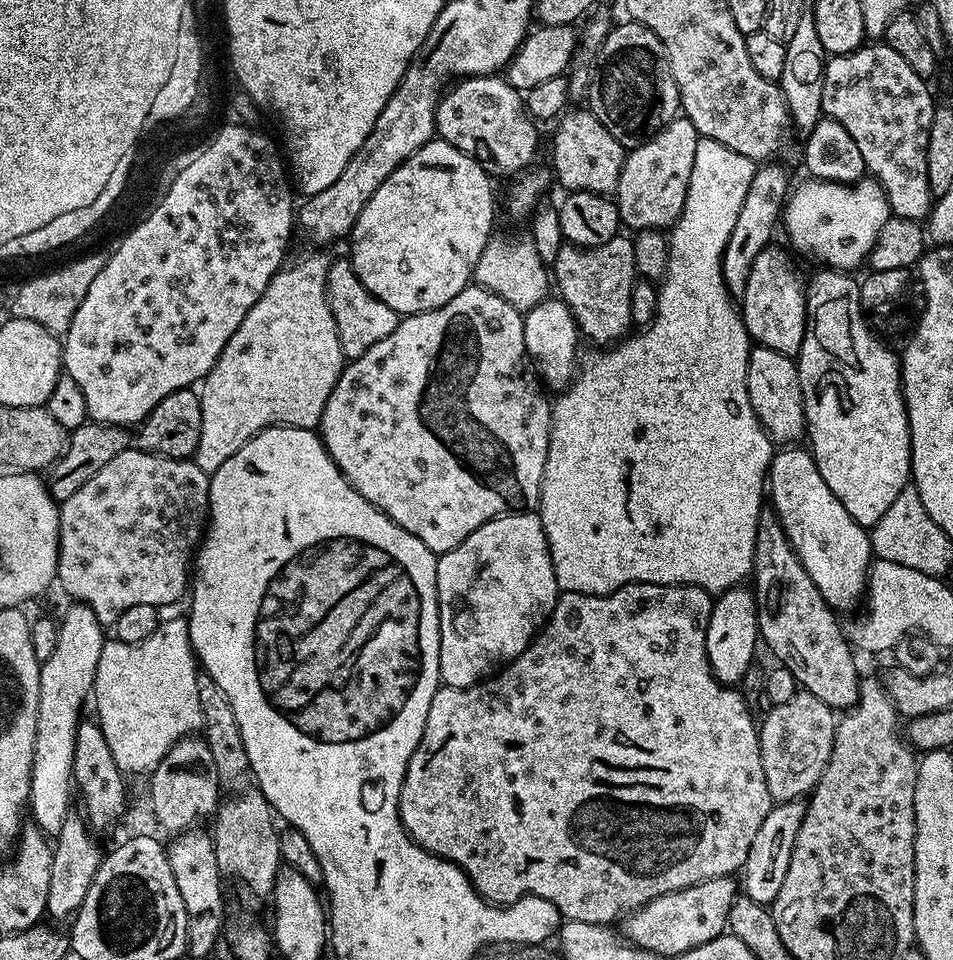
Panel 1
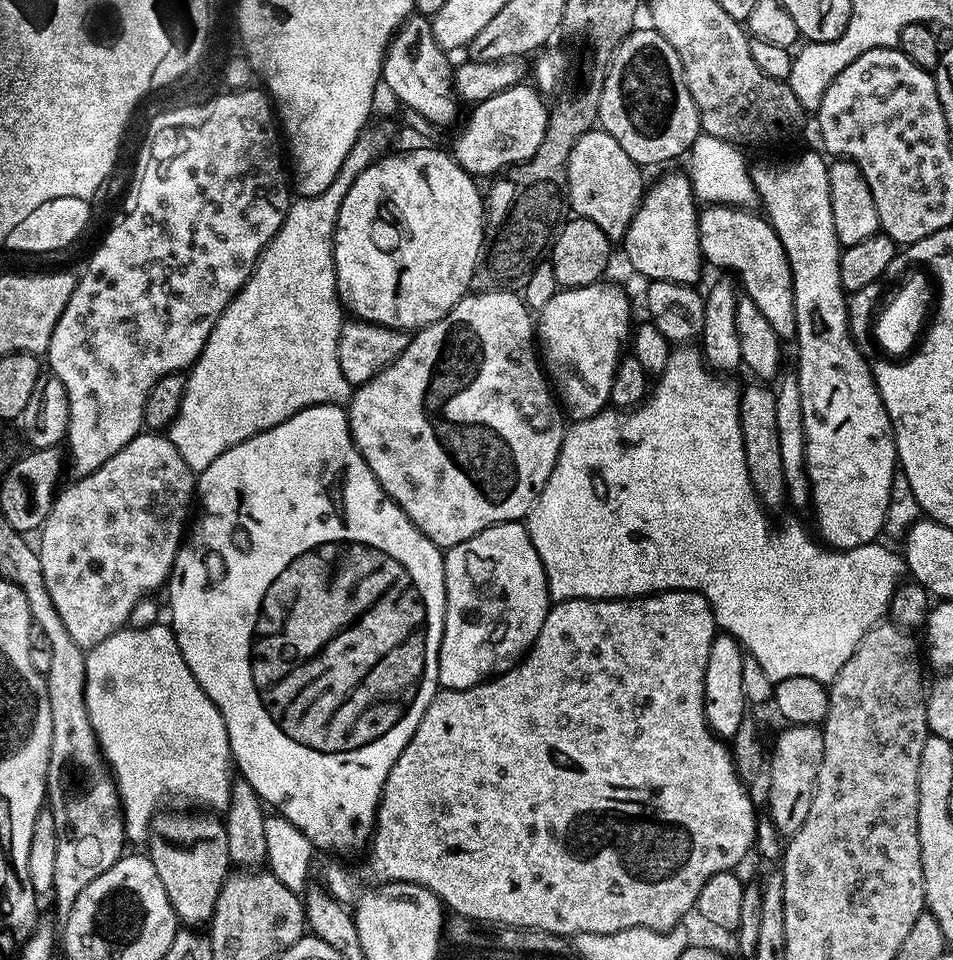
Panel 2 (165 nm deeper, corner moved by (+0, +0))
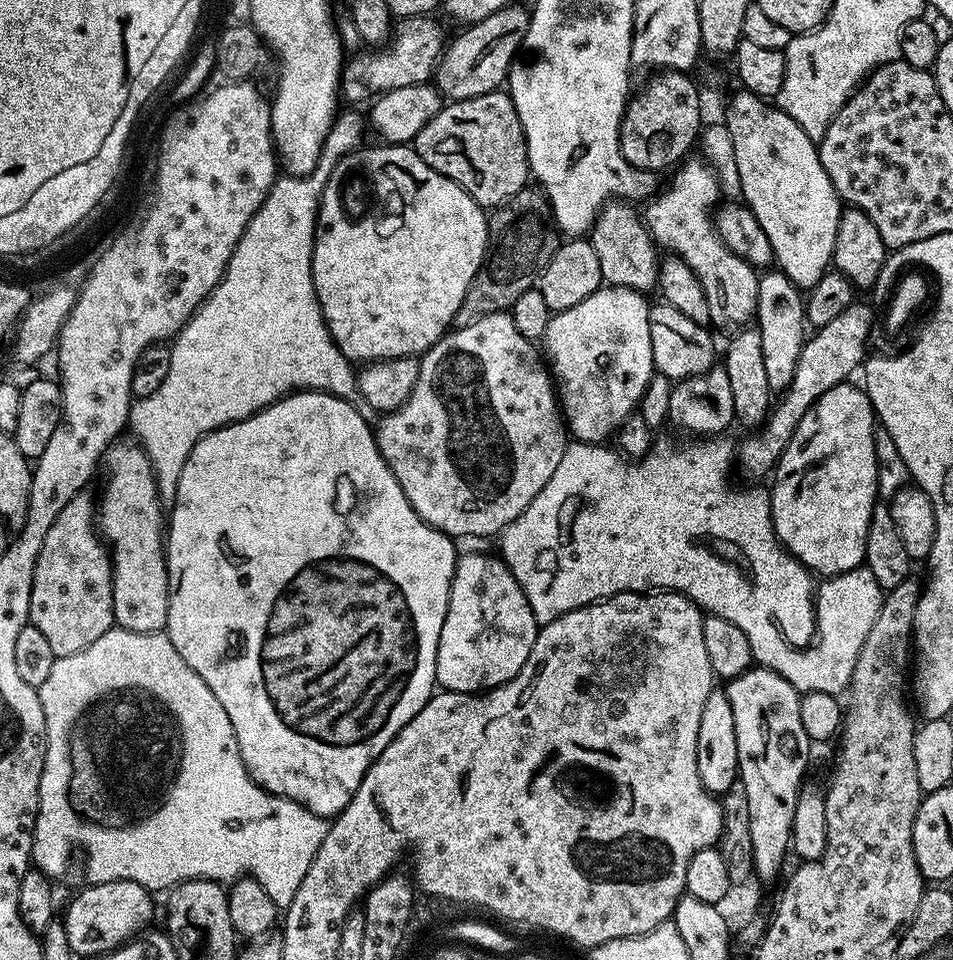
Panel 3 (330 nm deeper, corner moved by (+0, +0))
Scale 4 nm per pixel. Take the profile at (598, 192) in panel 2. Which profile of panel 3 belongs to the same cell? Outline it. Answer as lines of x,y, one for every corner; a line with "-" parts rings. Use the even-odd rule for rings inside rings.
609,202
604,205
604,209
596,215
596,222
590,229
590,239
594,246
594,254
598,254
598,267
602,270
604,284
614,288
629,288
635,292
645,294
651,293
652,288
657,287
660,279
661,257
656,256
658,245
652,238
651,232
644,224
641,213
636,212
631,203
628,202

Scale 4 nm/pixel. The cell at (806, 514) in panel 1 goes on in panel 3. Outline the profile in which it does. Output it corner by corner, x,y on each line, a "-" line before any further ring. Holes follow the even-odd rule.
779,270
765,271
758,282
758,302
756,303
755,327
762,334
762,359
766,366
766,378
773,393
782,394
794,378
798,367
798,356
804,349
806,339
806,317
804,314
805,293
797,288
786,274

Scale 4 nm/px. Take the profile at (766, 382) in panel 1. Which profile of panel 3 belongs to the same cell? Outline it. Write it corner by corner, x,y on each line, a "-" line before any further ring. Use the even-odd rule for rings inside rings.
685,159
671,173
672,181
665,192
663,189
643,205
642,219
657,245
681,256
700,279
706,302
710,302
712,324
736,330
756,315
760,276
755,267
732,252
720,237
713,216
722,200
720,180
707,160
692,159

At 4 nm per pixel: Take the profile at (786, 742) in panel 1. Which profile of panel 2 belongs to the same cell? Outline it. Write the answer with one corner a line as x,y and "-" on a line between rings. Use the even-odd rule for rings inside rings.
788,724
776,736
766,760
768,778
767,819
772,821
781,837
787,838
802,830
802,822
810,814
810,802
816,789
818,770
822,766
824,733
817,725

